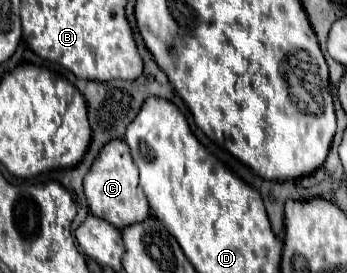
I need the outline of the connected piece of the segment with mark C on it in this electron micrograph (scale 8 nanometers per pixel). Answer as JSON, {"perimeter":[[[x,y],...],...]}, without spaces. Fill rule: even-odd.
{"perimeter":[[[111,140],[103,146],[103,150],[95,158],[91,170],[85,174],[83,188],[85,188],[85,196],[87,196],[91,214],[111,222],[119,230],[129,224],[143,222],[149,214],[147,198],[145,198],[143,190],[139,188],[139,170],[131,160],[129,146],[125,144],[125,140]]]}

